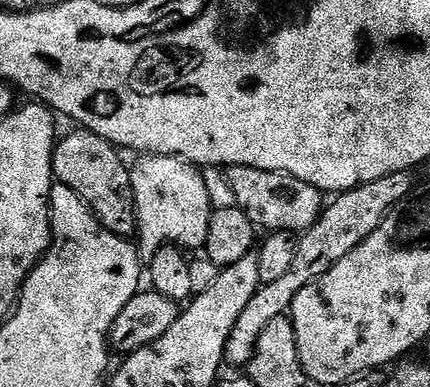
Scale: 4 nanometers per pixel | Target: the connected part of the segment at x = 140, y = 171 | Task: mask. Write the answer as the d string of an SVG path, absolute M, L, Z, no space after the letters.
M144 155L141 160L132 171L139 246L148 253L169 245L203 248L214 210L210 193L206 193L203 170L179 155Z

